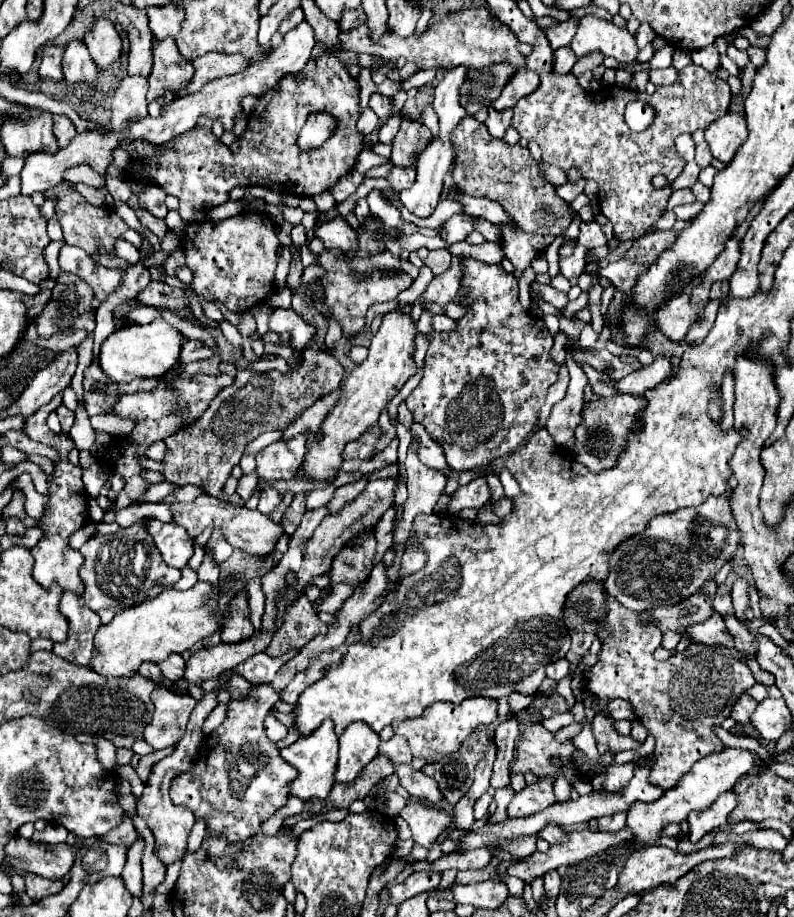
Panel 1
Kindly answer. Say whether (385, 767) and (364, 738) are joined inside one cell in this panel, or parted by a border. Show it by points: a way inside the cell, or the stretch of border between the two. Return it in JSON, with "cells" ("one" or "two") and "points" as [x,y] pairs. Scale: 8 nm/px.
{"cells":"two","points":[[353,783],[363,771],[363,768],[366,768],[367,764],[370,764],[370,761],[378,756],[378,753]]}

